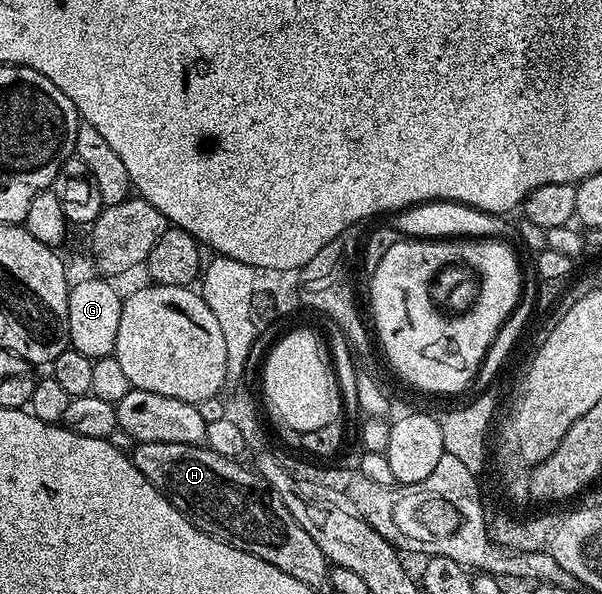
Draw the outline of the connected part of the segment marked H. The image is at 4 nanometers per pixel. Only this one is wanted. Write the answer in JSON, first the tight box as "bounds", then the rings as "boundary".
{"bounds":[130,442,323,576],"boundary":[[[138,442],[131,448],[130,457],[138,472],[142,472],[142,476],[146,476],[146,480],[150,480],[150,484],[154,484],[154,488],[158,488],[158,492],[162,492],[162,496],[166,496],[166,500],[170,500],[170,504],[174,504],[174,508],[178,508],[178,512],[182,512],[182,516],[186,516],[202,532],[221,538],[234,548],[250,552],[274,564],[274,568],[282,568],[286,576],[296,574],[296,558],[300,558],[300,554],[323,554],[322,548],[310,540],[306,528],[290,516],[280,497],[262,481],[255,469],[248,467],[247,470],[243,461],[218,456],[218,452],[205,445]]]}

